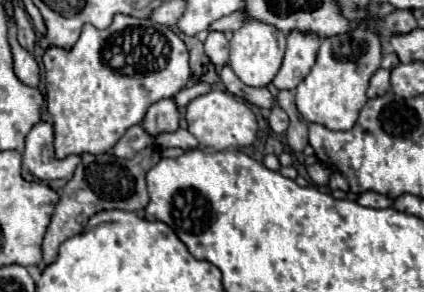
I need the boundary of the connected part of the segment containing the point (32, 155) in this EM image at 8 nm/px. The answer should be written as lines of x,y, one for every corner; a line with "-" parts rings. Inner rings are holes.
39,122
27,134
23,150
23,166
31,172
33,178
41,182
69,180
79,162
81,162
79,156
67,156
63,160
55,158
51,122

